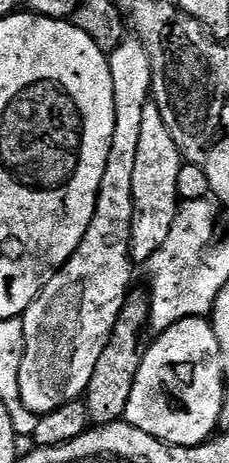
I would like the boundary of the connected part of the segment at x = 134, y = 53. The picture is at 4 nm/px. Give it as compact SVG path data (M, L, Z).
M127 39L113 50L109 54L110 58L110 70L112 71L112 79L114 83L114 103L116 105L116 131L114 132L113 145L110 148L110 159L108 161L108 167L106 168L104 179L102 180L102 191L98 196L98 207L94 212L94 218L92 223L88 227L88 231L84 235L84 239L80 243L80 247L77 251L66 260L66 264L46 282L45 289L39 293L33 305L30 306L28 313L29 316L34 318L29 319L28 324L25 326L25 350L22 354L22 365L19 367L19 385L20 395L23 397L23 402L31 410L31 412L37 415L48 414L54 409L58 409L64 404L68 404L70 401L79 400L85 394L88 383L92 379L92 373L96 371L97 364L100 363L100 355L105 351L107 343L110 341L110 334L114 331L114 324L118 321L126 298L130 296L132 292L132 286L130 286L130 280L134 277L134 268L136 268L135 262L132 260L132 238L134 235L134 180L130 177L130 169L136 171L136 152L134 152L134 145L140 147L140 131L138 130L138 109L145 109L146 104L142 101L142 93L150 93L146 90L146 77L156 77L155 70L150 66L150 53L145 49L147 46L143 44L141 40L133 41L133 39Z

